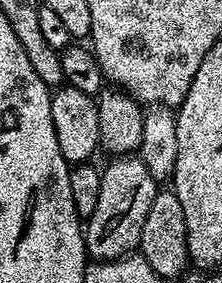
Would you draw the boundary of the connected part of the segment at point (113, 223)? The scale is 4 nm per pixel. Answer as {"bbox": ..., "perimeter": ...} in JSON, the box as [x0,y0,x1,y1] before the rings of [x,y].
{"bbox":[83,155,158,262],"perimeter":[[[139,155],[118,156],[107,162],[109,164],[103,166],[100,173],[98,204],[83,229],[87,255],[96,262],[121,260],[139,249],[142,225],[146,223],[150,202],[154,202],[158,191],[158,182],[150,174],[150,170],[146,170],[146,162],[142,162]]]}

